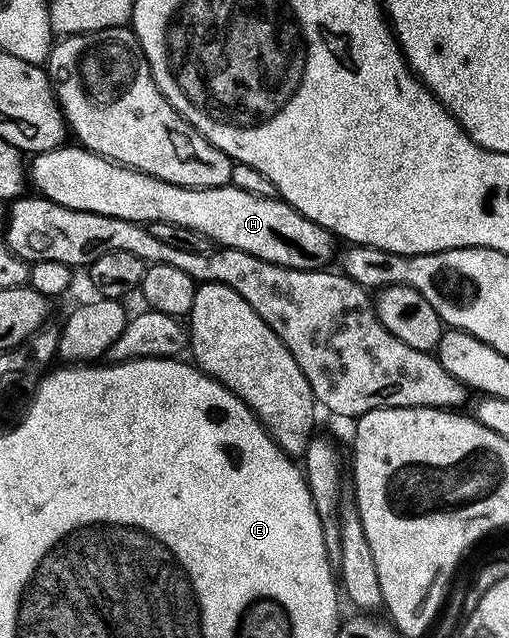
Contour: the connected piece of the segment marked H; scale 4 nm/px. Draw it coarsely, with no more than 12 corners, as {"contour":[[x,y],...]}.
{"contour":[[77,143],[28,181],[65,209],[163,221],[289,269],[321,269],[330,230],[277,195],[186,189]]}

